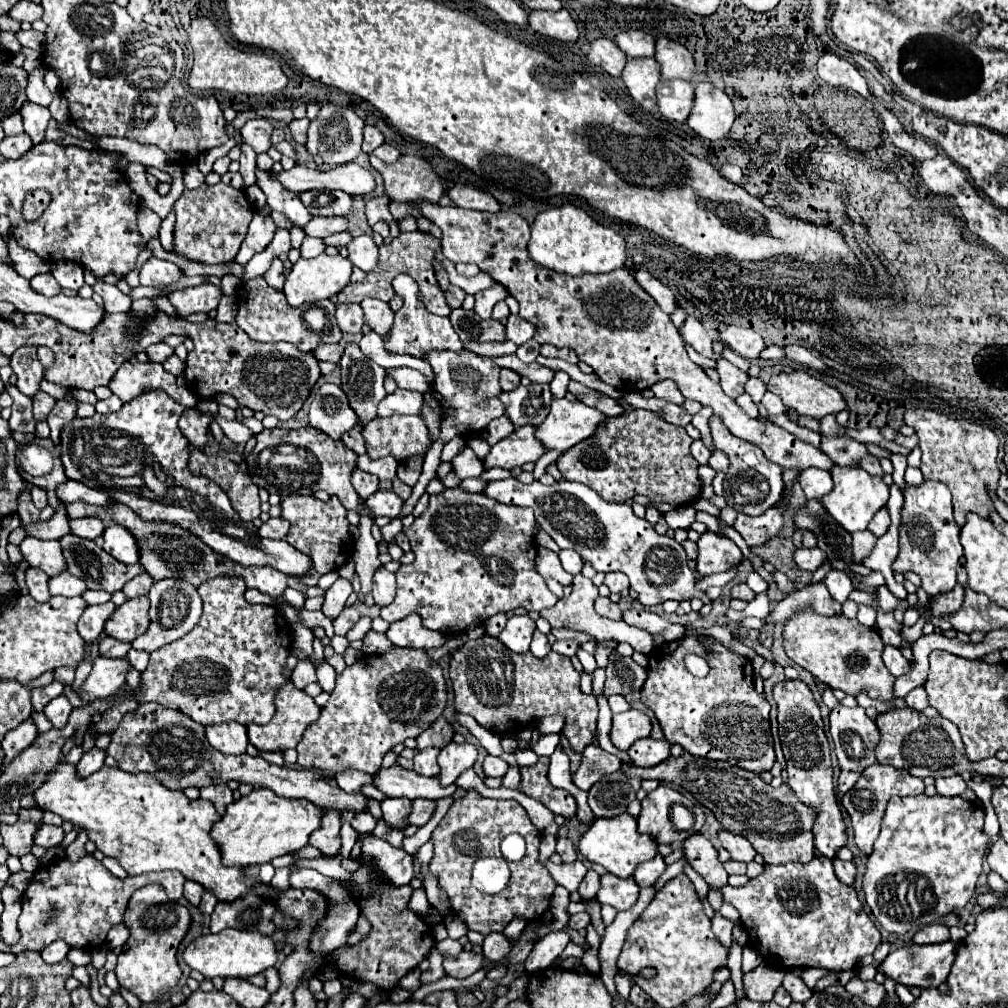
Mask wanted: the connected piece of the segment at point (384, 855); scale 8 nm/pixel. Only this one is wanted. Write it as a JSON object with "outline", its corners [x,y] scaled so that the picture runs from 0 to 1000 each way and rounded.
{"outline":[[[360,832],[360,850],[370,858],[376,858],[376,862],[380,862],[384,870],[388,870],[390,878],[404,878],[410,872],[410,850],[380,832]]]}

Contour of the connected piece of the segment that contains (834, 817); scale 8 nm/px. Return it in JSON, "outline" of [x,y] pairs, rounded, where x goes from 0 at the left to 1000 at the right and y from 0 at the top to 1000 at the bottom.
{"outline":[[[775,676],[767,680],[767,693],[771,697],[771,715],[773,715],[773,733],[777,739],[777,747],[781,753],[781,769],[783,781],[789,785],[791,793],[801,801],[811,805],[811,813],[807,818],[809,840],[814,848],[826,852],[828,844],[838,838],[838,816],[828,793],[826,779],[826,761],[824,761],[824,743],[820,731],[816,727],[816,713],[813,699],[807,693],[805,684],[799,676]]]}

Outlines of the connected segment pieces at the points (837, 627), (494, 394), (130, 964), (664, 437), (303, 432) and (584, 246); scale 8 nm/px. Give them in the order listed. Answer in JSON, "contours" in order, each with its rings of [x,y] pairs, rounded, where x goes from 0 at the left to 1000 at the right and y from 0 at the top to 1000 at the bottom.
{"contours":[[[[803,602],[787,608],[779,616],[777,640],[781,652],[797,664],[801,664],[811,676],[826,684],[834,684],[840,689],[860,688],[864,693],[882,697],[886,701],[888,672],[880,666],[880,662],[874,656],[874,646],[878,640],[870,624],[858,622],[850,614],[840,614],[836,610],[813,610]]],[[[436,348],[436,350],[426,350],[422,354],[430,368],[432,368],[432,386],[436,386],[436,390],[439,390],[439,394],[443,394],[445,398],[449,398],[451,402],[451,412],[445,416],[438,418],[438,430],[436,436],[428,441],[424,453],[420,455],[420,469],[414,477],[414,481],[410,483],[410,493],[406,497],[402,497],[400,507],[396,513],[402,513],[410,507],[414,495],[422,489],[422,483],[428,475],[434,473],[434,463],[436,463],[436,451],[441,439],[445,439],[449,434],[453,432],[463,432],[463,430],[475,430],[483,424],[483,420],[487,420],[489,416],[497,414],[501,410],[495,392],[497,392],[497,384],[495,384],[495,368],[497,364],[485,356],[485,354],[477,354],[473,350],[467,348],[459,348],[459,350],[449,350],[449,348]]],[[[146,878],[136,882],[126,898],[122,916],[128,922],[128,932],[122,938],[118,947],[118,955],[114,959],[116,971],[120,979],[130,983],[142,995],[150,995],[160,991],[168,981],[172,981],[180,971],[180,961],[176,957],[176,939],[184,930],[189,910],[184,900],[166,892],[164,882],[160,878]]],[[[628,406],[620,412],[602,414],[592,424],[590,432],[586,432],[582,438],[576,438],[574,441],[570,441],[570,445],[564,445],[563,449],[559,449],[553,455],[553,463],[561,477],[578,479],[578,481],[586,483],[588,487],[592,487],[594,493],[598,493],[604,499],[620,499],[620,497],[628,495],[632,489],[632,491],[640,491],[652,499],[684,501],[691,495],[691,491],[695,487],[695,479],[691,473],[693,459],[688,455],[688,451],[684,447],[686,439],[688,439],[688,436],[682,432],[682,428],[678,424],[666,422],[666,420],[650,414],[650,410],[646,410],[646,408]]],[[[273,424],[273,441],[279,439],[289,439],[291,441],[291,461],[285,461],[289,453],[273,449],[271,453],[267,453],[267,457],[263,459],[259,455],[259,447],[251,447],[245,451],[243,461],[245,461],[245,469],[249,471],[249,475],[253,477],[253,481],[257,485],[263,485],[265,489],[277,489],[279,493],[285,491],[311,491],[313,487],[324,487],[326,491],[336,493],[338,501],[342,505],[356,505],[356,491],[352,489],[350,481],[348,481],[348,469],[352,465],[352,457],[354,451],[352,447],[348,447],[346,443],[340,441],[340,438],[332,438],[328,434],[324,434],[324,430],[313,426],[313,424],[301,424],[301,426],[279,426]]],[[[559,203],[543,207],[531,215],[527,223],[525,253],[529,259],[543,267],[559,269],[563,273],[580,273],[580,271],[604,271],[614,267],[622,259],[620,239],[614,231],[604,225],[598,225],[588,215],[584,215],[572,203]]]]}

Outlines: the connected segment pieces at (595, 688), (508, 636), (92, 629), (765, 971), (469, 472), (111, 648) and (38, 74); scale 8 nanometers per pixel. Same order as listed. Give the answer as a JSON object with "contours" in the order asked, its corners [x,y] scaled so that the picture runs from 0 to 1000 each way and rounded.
{"contours":[[[[592,663],[587,669],[587,688],[594,690],[598,688],[599,677],[601,674],[600,664]]],[[[509,610],[505,612],[501,624],[495,628],[495,636],[505,642],[511,648],[521,648],[525,646],[525,638],[527,638],[527,630],[531,626],[531,616],[527,616],[523,610]]],[[[110,596],[102,598],[102,600],[88,600],[78,618],[76,618],[76,624],[78,624],[78,630],[84,634],[84,636],[96,636],[98,630],[102,628],[102,618],[106,616],[106,612],[112,608],[114,600]]],[[[755,955],[747,963],[739,965],[737,967],[739,989],[745,993],[755,993],[755,995],[765,993],[769,981],[777,973],[777,965],[779,965],[779,961],[771,961],[771,959],[765,959],[761,955]]],[[[461,441],[449,455],[447,455],[447,461],[449,461],[449,469],[455,473],[455,475],[463,475],[463,473],[475,473],[481,465],[479,465],[479,459],[475,457],[475,453],[469,449],[469,445],[465,441]]],[[[102,630],[98,634],[98,650],[102,652],[108,652],[108,654],[120,654],[120,652],[126,652],[126,646],[130,644],[130,638],[122,638],[122,636],[116,636],[108,630]]],[[[35,66],[31,72],[29,72],[29,84],[27,84],[27,98],[41,104],[41,106],[49,106],[51,98],[53,98],[53,92],[45,86],[43,82],[43,74],[45,74],[45,68],[43,66]]]]}

